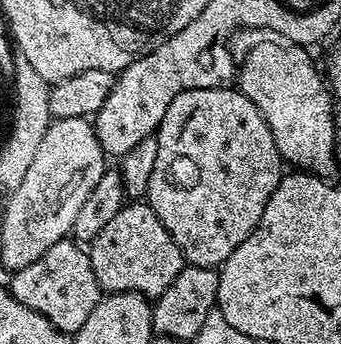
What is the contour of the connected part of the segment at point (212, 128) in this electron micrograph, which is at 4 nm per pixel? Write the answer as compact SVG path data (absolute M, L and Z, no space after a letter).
M216 86L185 90L175 96L155 137L159 156L155 156L155 172L151 172L149 181L149 207L159 216L188 265L220 268L231 252L251 236L263 216L263 208L267 208L267 200L271 200L271 192L281 183L283 159L275 148L271 128L267 128L267 120L263 120L259 108L240 89Z

